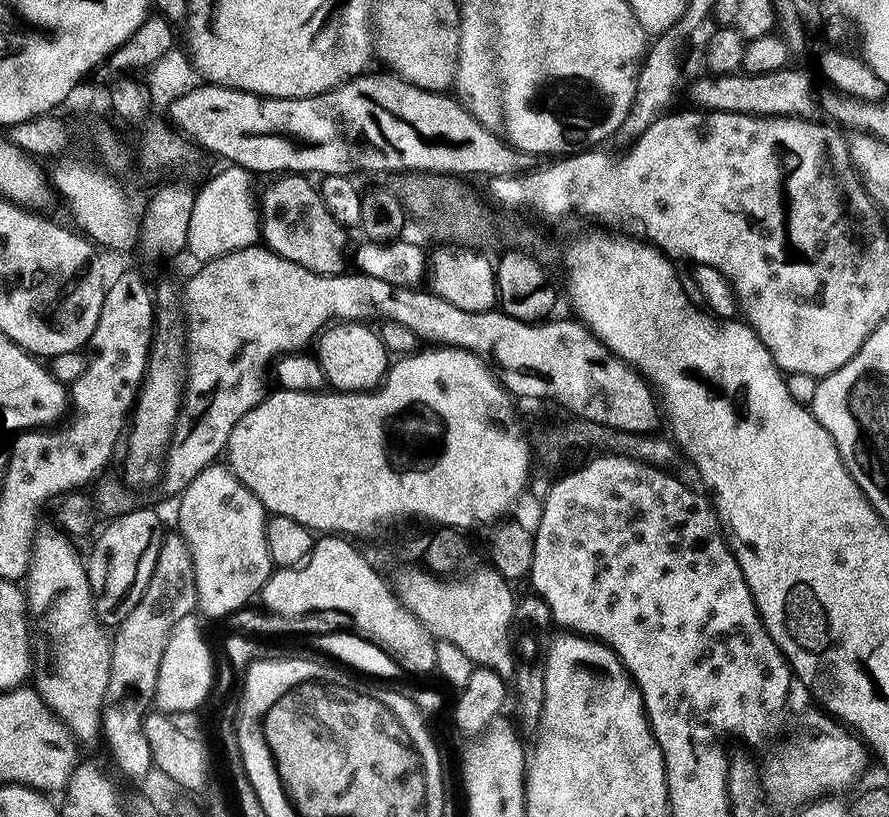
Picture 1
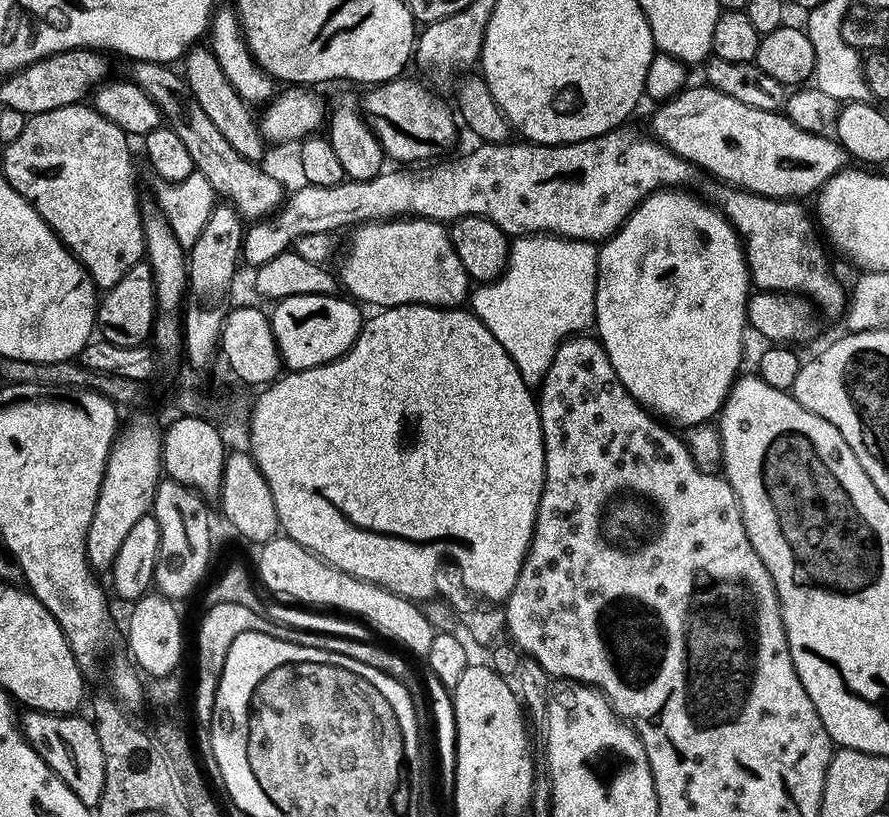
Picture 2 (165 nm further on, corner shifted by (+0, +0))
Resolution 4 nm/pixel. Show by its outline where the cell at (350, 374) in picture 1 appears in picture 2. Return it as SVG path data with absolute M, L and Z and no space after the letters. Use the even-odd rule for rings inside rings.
M298 294L275 301L273 308L276 309L271 309L270 319L280 358L283 367L294 372L334 362L351 350L360 333L361 309L351 299L340 294Z

